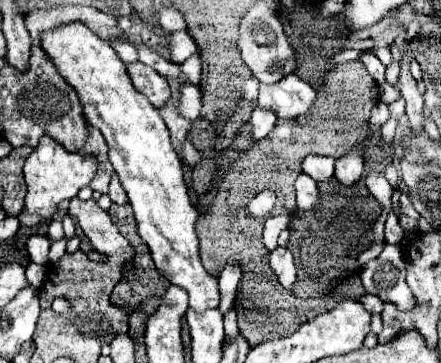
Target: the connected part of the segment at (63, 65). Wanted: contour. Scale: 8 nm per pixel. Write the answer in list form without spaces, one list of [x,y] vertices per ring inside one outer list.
[[[82,21],[64,23],[44,31],[40,47],[54,63],[58,75],[78,93],[86,121],[102,131],[110,147],[110,163],[128,193],[138,233],[148,245],[158,271],[172,285],[178,285],[188,293],[194,311],[218,307],[220,293],[216,277],[208,275],[198,255],[198,211],[190,203],[182,177],[182,161],[170,145],[170,135],[158,109],[134,89],[118,53]]]

